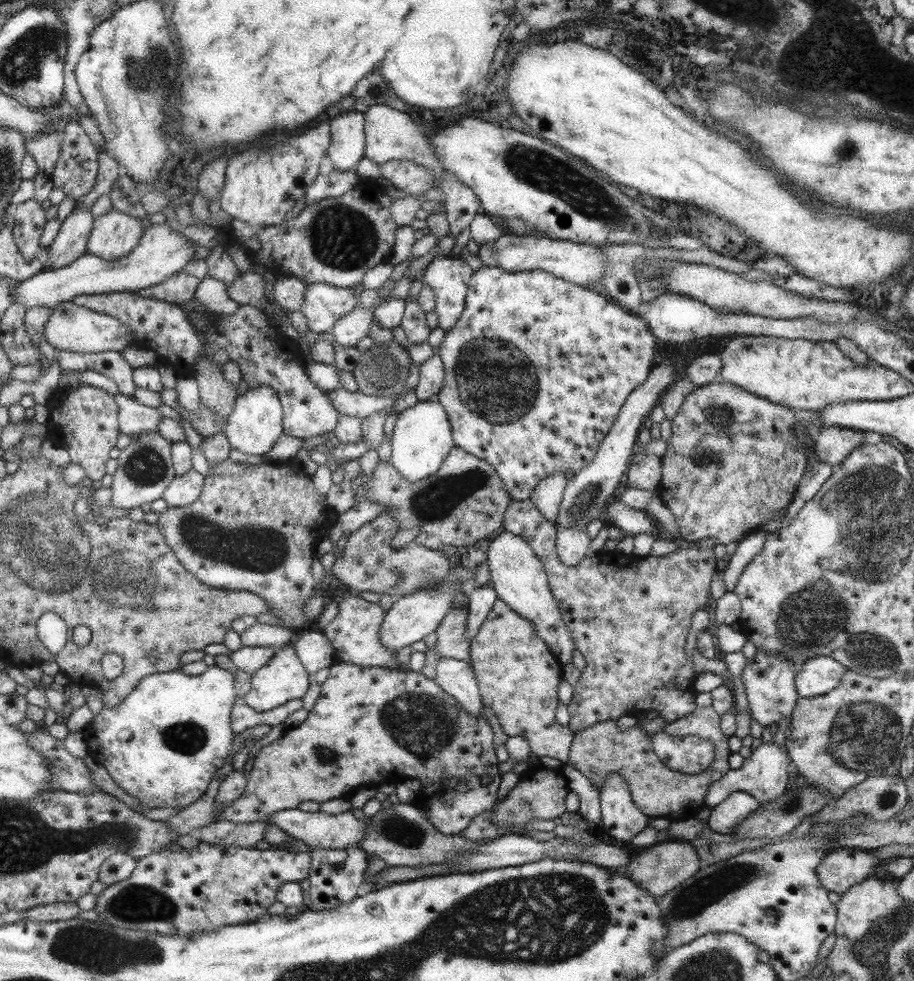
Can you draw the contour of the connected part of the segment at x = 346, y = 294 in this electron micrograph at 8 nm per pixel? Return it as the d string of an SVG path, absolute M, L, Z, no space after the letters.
M326 283L309 284L304 291L304 302L301 308L302 314L306 317L308 329L316 334L331 332L341 316L352 312L353 308L359 305L359 297L360 293L350 287L338 288Z

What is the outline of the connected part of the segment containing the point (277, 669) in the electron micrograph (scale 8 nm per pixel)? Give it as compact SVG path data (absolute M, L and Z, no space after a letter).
M290 645L278 649L273 659L266 667L254 672L251 678L251 689L243 696L244 703L256 712L268 712L272 708L286 704L288 700L302 698L313 678L306 673L304 665L300 663L296 650Z

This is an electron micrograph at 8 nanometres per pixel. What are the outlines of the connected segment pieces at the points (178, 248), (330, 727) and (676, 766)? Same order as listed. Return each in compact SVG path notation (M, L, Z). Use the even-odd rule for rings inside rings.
M166 221L150 225L142 236L141 243L129 254L116 260L88 252L70 266L54 270L44 270L36 276L21 282L13 288L13 298L29 311L37 306L56 309L64 302L90 294L112 294L135 292L140 288L150 288L164 279L180 273L196 256L193 241L188 240L180 231L172 228Z
M336 662L330 667L330 675L324 683L321 684L319 697L316 699L314 707L309 712L306 720L297 727L287 728L279 740L275 740L267 746L261 747L257 757L253 760L252 769L247 779L245 791L240 795L238 800L232 805L228 805L226 809L221 810L221 818L235 823L247 822L265 822L268 823L269 816L276 812L282 812L287 809L298 809L302 803L306 801L324 803L328 800L344 798L344 786L346 786L346 794L360 789L360 786L368 786L374 782L386 782L390 778L416 778L420 781L420 799L414 806L418 807L432 826L445 834L461 834L464 829L478 816L478 814L488 814L494 808L497 797L499 796L500 772L498 772L498 760L496 760L496 750L494 750L494 732L490 728L490 723L486 721L486 717L480 715L475 717L466 710L453 696L450 696L444 689L437 684L437 681L430 677L423 676L417 669L409 669L399 671L394 668L382 667L362 667L360 665ZM489 774L492 782L483 786L480 776Z
M664 730L648 733L652 738L653 749L665 764L676 772L698 776L708 771L712 759L718 752L710 740L693 734L690 736L670 736Z

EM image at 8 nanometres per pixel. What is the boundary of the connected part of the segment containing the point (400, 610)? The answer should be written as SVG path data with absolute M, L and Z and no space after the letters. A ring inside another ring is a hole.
M454 560L454 573L438 587L430 591L418 591L414 595L396 598L392 608L385 612L385 620L381 624L380 637L381 644L389 650L400 650L410 647L414 642L424 640L426 635L436 630L446 613L450 612L454 606L454 596L460 592L464 586L475 586L473 574L468 571L458 560Z

